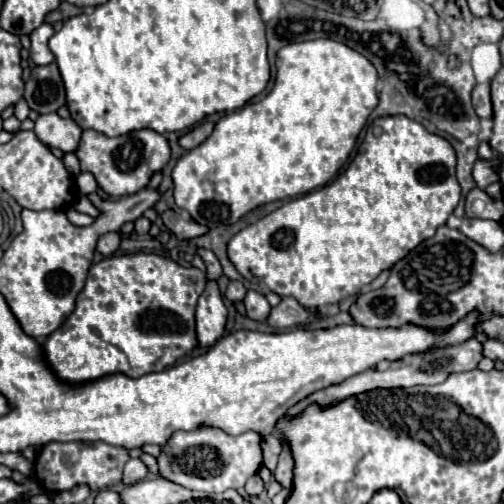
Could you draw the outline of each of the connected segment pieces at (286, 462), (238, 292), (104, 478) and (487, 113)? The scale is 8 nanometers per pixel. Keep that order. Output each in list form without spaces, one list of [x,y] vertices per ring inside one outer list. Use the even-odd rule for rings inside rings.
[[[280,438],[280,444],[282,444],[282,454],[280,454],[280,460],[278,460],[278,468],[274,470],[274,476],[284,488],[290,490],[292,488],[292,478],[294,478],[294,458],[292,458],[290,446],[284,438]]]
[[[230,282],[228,288],[226,288],[226,292],[224,292],[224,296],[226,296],[228,300],[232,300],[232,302],[242,300],[242,298],[246,296],[246,288],[244,288],[242,282]]]
[[[50,442],[36,458],[36,478],[42,488],[50,492],[70,490],[76,484],[88,484],[92,492],[110,488],[122,480],[122,468],[128,460],[128,452],[106,442]]]
[[[476,84],[472,90],[472,104],[480,118],[492,118],[492,102],[490,102],[490,84]]]

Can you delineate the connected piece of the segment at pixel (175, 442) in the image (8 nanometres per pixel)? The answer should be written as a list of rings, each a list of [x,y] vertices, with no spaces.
[[[200,426],[192,432],[178,430],[168,442],[162,446],[158,460],[158,474],[170,482],[176,482],[190,490],[204,492],[224,492],[228,488],[242,490],[246,480],[254,476],[262,466],[262,450],[260,450],[260,434],[244,432],[238,436],[230,436],[220,428]]]

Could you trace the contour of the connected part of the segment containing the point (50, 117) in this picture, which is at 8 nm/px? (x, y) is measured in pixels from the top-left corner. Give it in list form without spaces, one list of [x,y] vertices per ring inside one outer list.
[[[52,112],[52,114],[38,116],[34,132],[46,146],[60,148],[62,152],[74,152],[78,146],[82,128],[76,126],[72,118],[60,118],[56,112]]]

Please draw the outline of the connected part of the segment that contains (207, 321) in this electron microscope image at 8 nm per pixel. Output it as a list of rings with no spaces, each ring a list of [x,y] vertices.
[[[208,280],[196,308],[196,336],[200,348],[210,348],[222,334],[226,326],[228,310],[222,302],[216,280]]]

